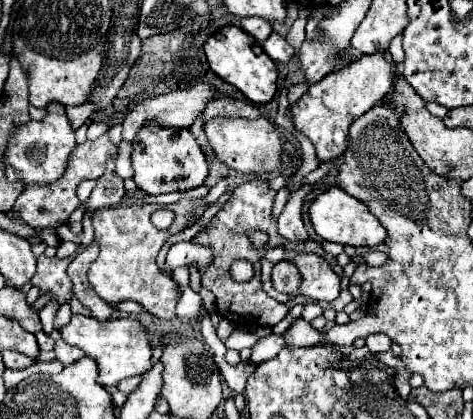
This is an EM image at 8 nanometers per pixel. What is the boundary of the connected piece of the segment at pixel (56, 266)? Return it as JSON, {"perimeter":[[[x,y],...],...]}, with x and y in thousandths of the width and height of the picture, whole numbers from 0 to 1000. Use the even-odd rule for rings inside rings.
{"perimeter":[[[156,609],[137,618],[127,618],[121,611],[110,616],[82,611],[78,616],[78,649],[70,659],[70,678],[82,683],[87,697],[116,702],[116,716],[125,726],[146,723],[154,695],[142,640],[154,618]],[[95,647],[104,647],[104,661]]]}

